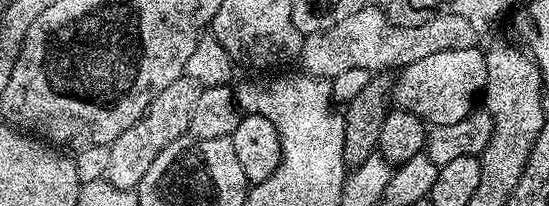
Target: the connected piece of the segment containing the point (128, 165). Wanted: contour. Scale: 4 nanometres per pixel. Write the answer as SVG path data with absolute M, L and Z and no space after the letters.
M185 75L179 76L174 82L170 82L170 86L166 86L166 90L162 90L162 94L158 94L158 98L154 98L154 102L150 102L142 118L138 118L138 122L134 122L130 130L122 130L122 134L114 138L114 142L108 145L110 170L106 178L109 182L118 186L118 190L134 190L142 182L146 170L150 170L154 158L158 158L158 154L162 154L162 150L166 150L170 142L189 135L190 110L194 102L198 102L200 89L196 81Z

